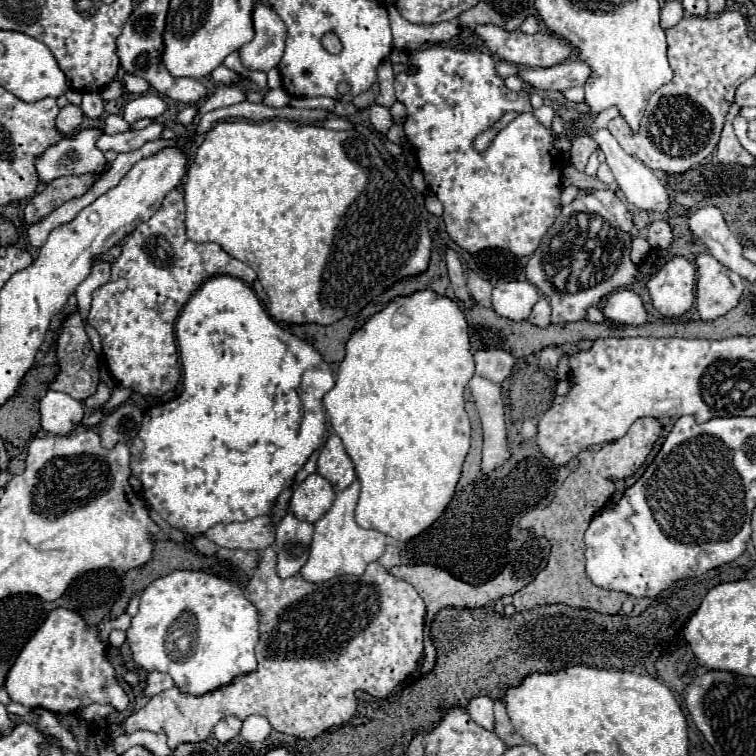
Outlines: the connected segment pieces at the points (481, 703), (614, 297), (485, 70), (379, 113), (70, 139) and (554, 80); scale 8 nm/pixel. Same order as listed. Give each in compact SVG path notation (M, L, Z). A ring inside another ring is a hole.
M473 697L467 703L467 711L469 715L485 729L493 729L493 699L489 697Z
M627 289L615 291L607 297L605 307L603 307L603 315L609 321L623 323L623 325L647 323L647 313L645 313L645 307L643 307L639 295L635 295L633 291L627 291Z
M429 47L415 53L395 51L391 57L393 63L415 67L413 73L401 71L395 77L395 93L397 99L407 107L403 129L407 139L417 147L417 159L425 175L425 183L445 207L443 221L449 237L469 253L497 247L507 249L519 257L531 255L561 213L559 197L563 185L559 153L553 145L553 133L533 117L529 93L509 91L503 79L495 73L495 61L487 53L465 53L447 47ZM507 111L517 111L519 117L503 127L483 153L475 151L473 139L485 129L493 127L493 123Z
M371 105L371 107L369 107L369 119L371 119L371 125L373 125L379 133L383 133L383 135L385 135L385 133L391 129L391 125L393 125L393 117L391 117L389 109L383 107L383 105Z
M81 129L73 135L63 135L61 141L47 147L43 155L35 159L37 177L41 183L65 175L99 173L105 167L103 151L97 149L97 139L103 135L101 129Z
M565 61L545 69L521 67L517 77L537 91L565 91L575 85L583 85L591 75L589 65L583 61Z

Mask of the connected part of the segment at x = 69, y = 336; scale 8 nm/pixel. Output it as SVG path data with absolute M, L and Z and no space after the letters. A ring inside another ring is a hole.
M79 311L69 313L63 323L61 323L61 335L55 341L57 345L57 361L59 361L59 373L55 377L55 381L49 385L49 389L53 391L63 391L71 397L75 397L77 401L85 401L89 395L95 393L97 385L99 385L99 360L98 355L93 353L89 337L85 333L85 323L79 315Z

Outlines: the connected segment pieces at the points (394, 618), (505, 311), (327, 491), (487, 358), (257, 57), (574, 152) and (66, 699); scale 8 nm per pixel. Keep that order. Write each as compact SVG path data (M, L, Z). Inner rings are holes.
M267 547L261 555L261 563L245 589L245 597L263 613L261 639L255 649L259 669L247 677L237 677L231 685L207 693L203 697L187 697L179 689L167 689L147 701L145 707L125 719L125 735L145 729L151 733L163 733L167 745L175 749L181 743L207 741L213 727L233 715L245 721L249 715L263 715L271 727L295 735L299 739L315 739L329 727L347 723L355 713L355 691L367 691L373 697L385 699L407 675L417 669L423 649L423 617L425 603L403 579L393 577L379 563L367 565L361 577L343 575L325 583L309 583L301 573L281 579L275 571L277 555L273 547Z
M501 281L493 287L493 309L511 319L523 321L539 301L539 289L529 281Z
M313 473L293 491L289 509L301 521L315 523L331 509L333 499L335 499L335 491L331 483L323 479L319 473Z
M483 349L475 353L475 365L477 365L477 375L493 383L503 383L511 375L515 359L507 351Z
M255 3L253 7L253 29L255 37L239 47L239 57L245 69L251 71L269 71L277 67L285 49L285 23L283 19L269 7Z
M583 135L583 137L575 139L575 141L573 141L573 147L571 147L571 163L573 163L579 171L583 171L585 165L587 165L589 155L591 155L595 149L597 149L597 143L595 143L591 137Z
M63 607L53 609L45 619L45 623L39 627L39 631L23 647L15 665L11 667L11 673L7 675L5 689L15 703L21 703L25 707L45 707L47 711L53 711L59 715L79 711L93 703L112 704L118 711L126 710L130 704L129 697L125 695L123 687L119 687L115 679L113 665L105 657L105 643L99 639L99 631L95 627L87 629L81 615Z

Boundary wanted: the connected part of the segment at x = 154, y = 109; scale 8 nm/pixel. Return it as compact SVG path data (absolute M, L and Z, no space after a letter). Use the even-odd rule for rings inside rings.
M145 93L145 95L139 95L137 99L129 101L125 105L125 113L123 113L123 119L127 123L135 123L139 119L155 119L159 115L163 115L167 111L167 103L157 95L157 93Z

